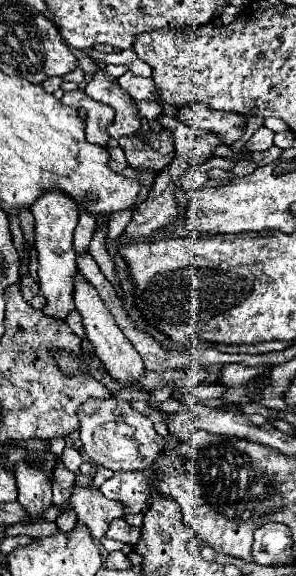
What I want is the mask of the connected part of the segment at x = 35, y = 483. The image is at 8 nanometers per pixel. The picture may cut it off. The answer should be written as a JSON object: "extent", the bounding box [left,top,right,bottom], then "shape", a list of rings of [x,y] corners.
{"extent":[16,465,52,523],"shape":[[[16,465],[18,483],[18,503],[28,513],[28,523],[42,517],[42,513],[52,505],[52,489],[48,477],[32,465]]]}

